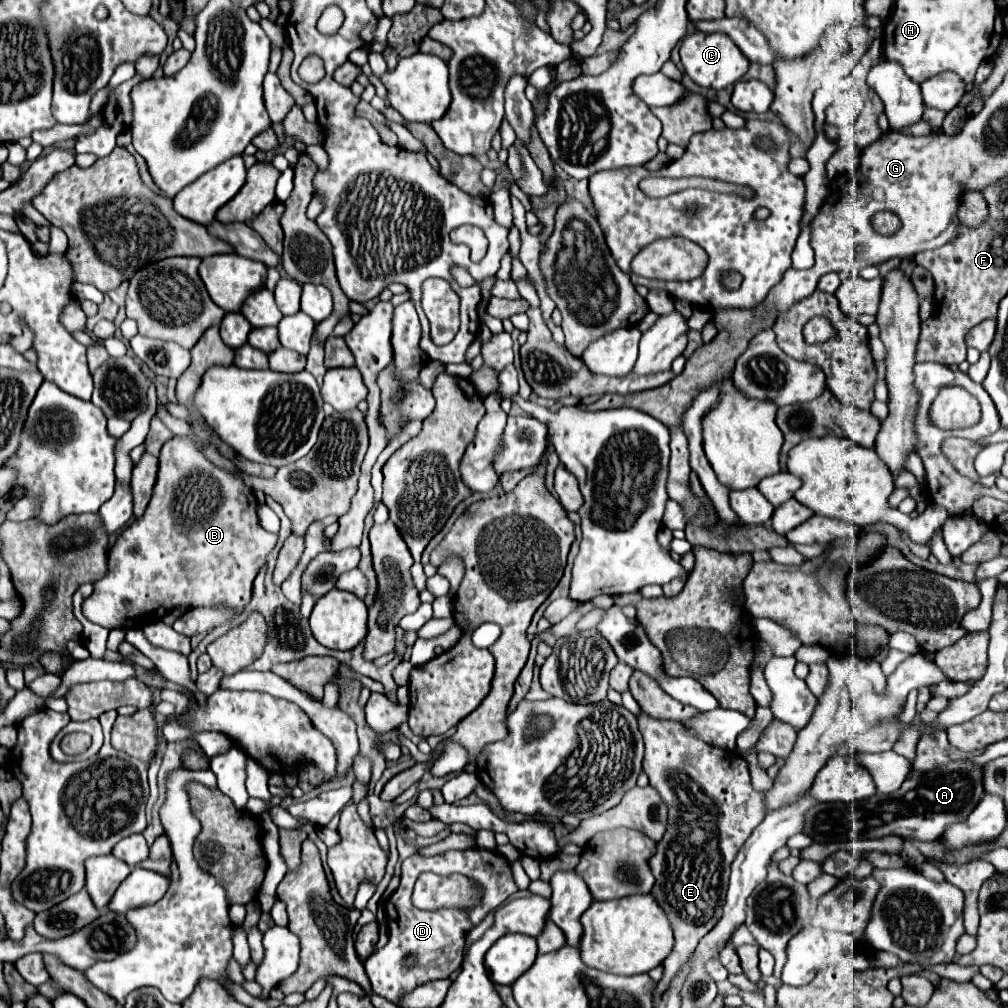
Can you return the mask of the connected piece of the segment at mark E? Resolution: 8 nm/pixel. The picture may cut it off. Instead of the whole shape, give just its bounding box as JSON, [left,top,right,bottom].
[638,712,768,1002]

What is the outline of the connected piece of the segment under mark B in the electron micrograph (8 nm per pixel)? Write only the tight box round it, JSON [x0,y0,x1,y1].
[82,326,278,630]

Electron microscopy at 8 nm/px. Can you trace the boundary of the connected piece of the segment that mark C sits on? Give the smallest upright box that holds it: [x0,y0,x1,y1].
[680,30,750,90]

